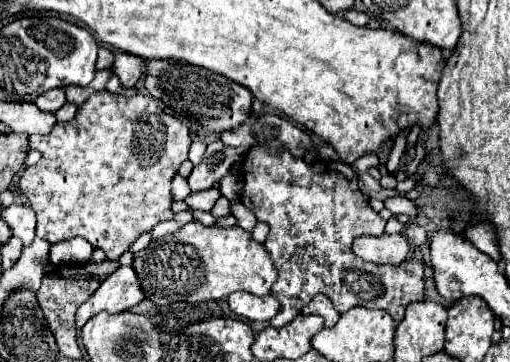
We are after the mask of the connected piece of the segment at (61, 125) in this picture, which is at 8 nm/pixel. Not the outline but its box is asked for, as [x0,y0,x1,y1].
[19,90,191,260]

